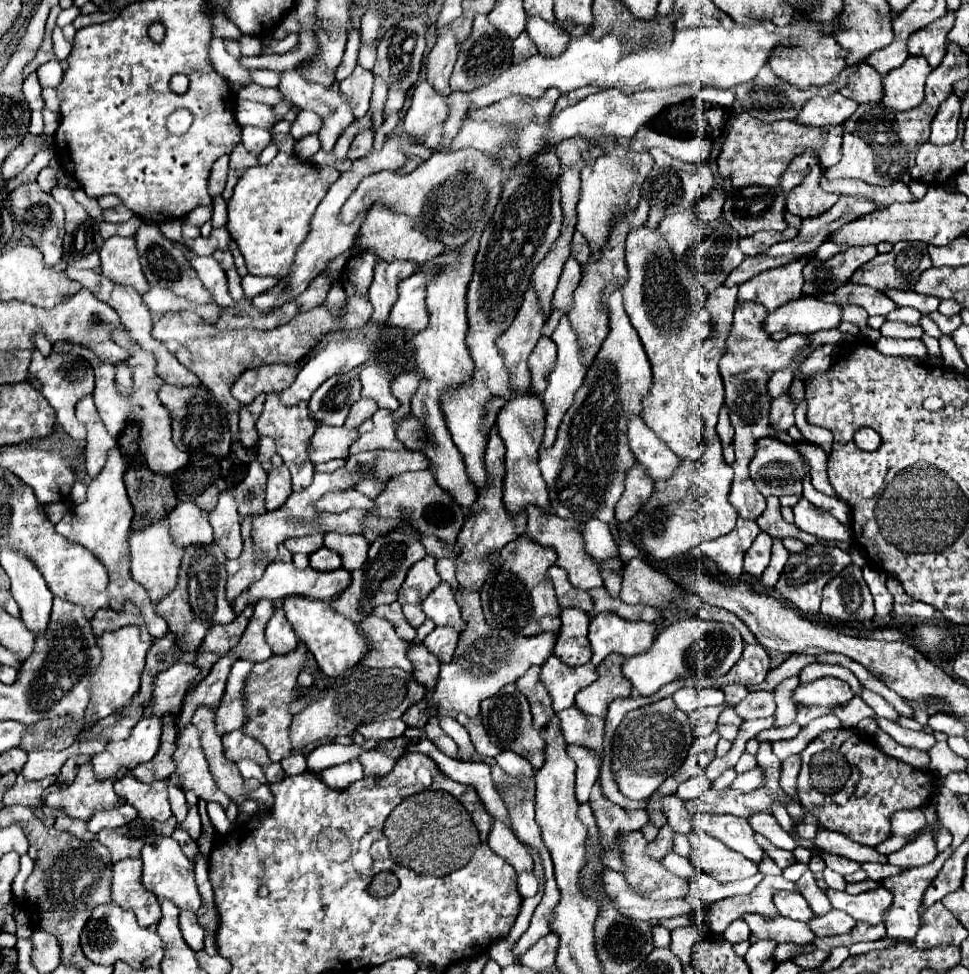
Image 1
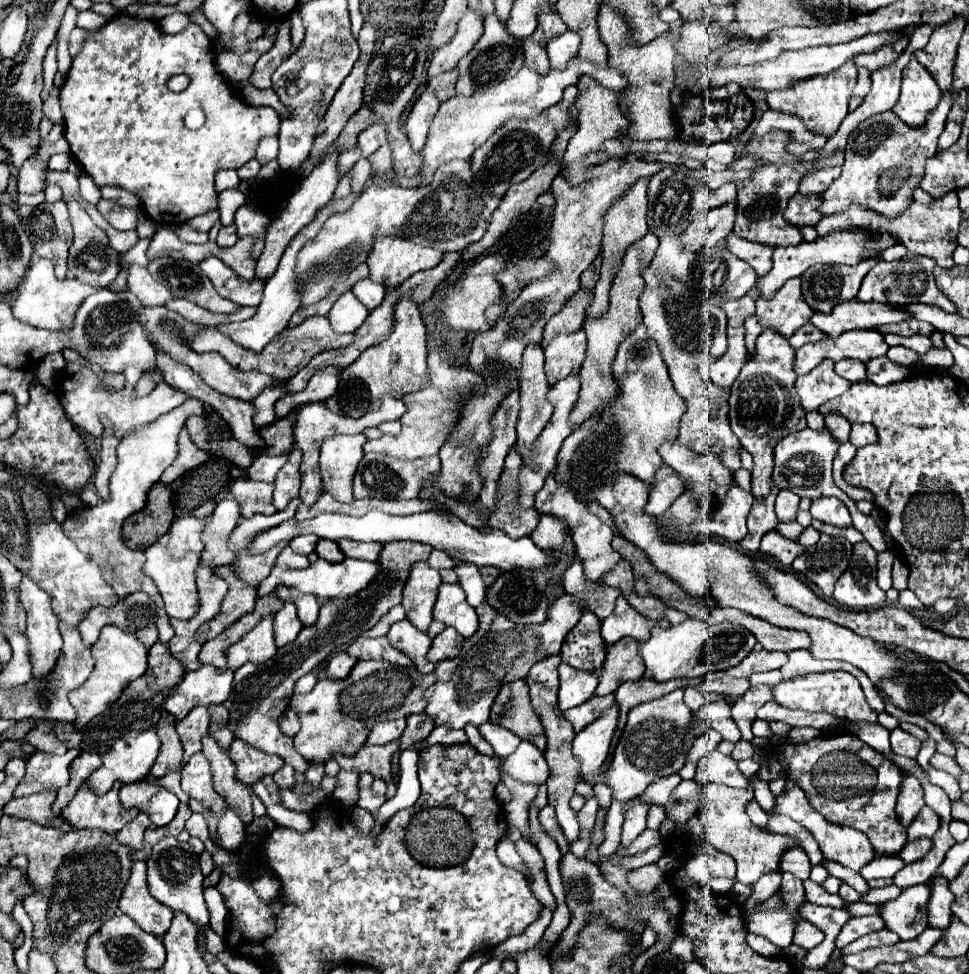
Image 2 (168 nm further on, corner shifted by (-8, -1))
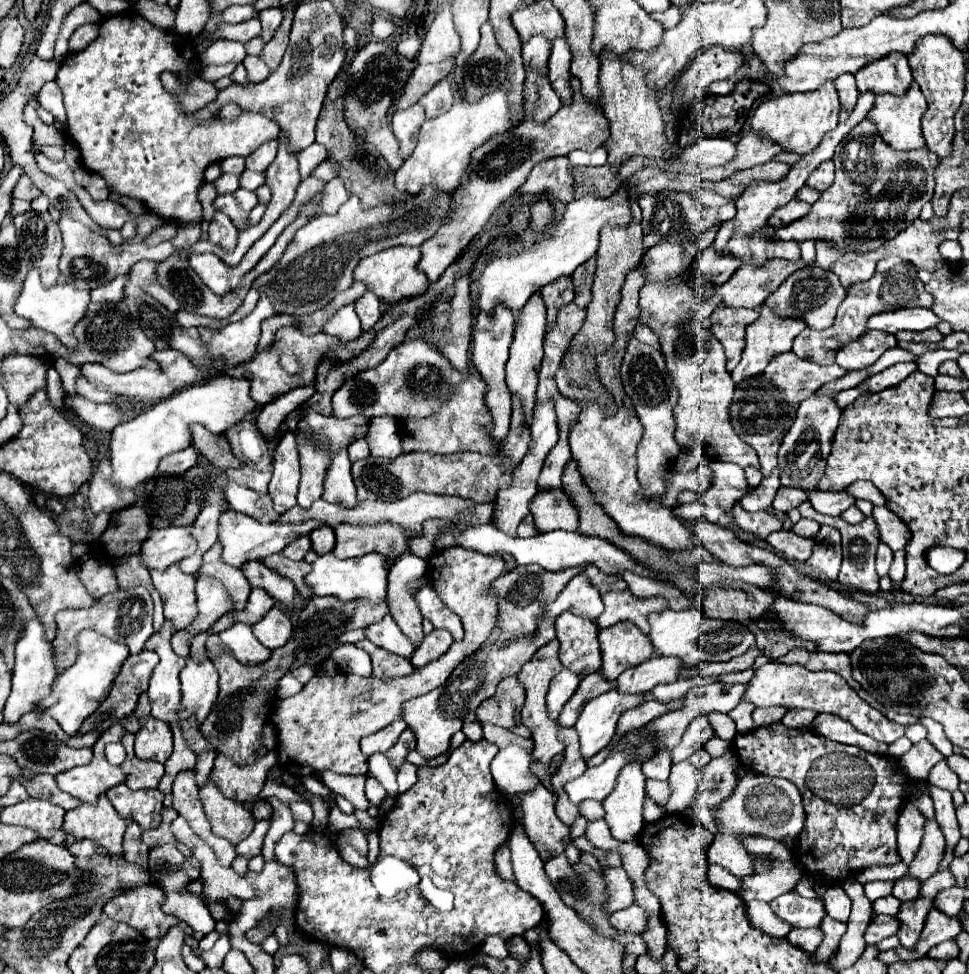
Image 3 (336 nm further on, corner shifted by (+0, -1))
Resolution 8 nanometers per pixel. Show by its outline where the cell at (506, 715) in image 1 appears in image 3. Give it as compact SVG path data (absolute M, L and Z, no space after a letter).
M515 676L505 678L503 682L499 682L495 696L483 700L481 708L477 708L477 720L507 728L523 738L531 738L531 730L521 724L523 702L525 702L523 684Z

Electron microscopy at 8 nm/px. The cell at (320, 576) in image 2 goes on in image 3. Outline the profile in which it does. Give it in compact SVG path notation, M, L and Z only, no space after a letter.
M333 552L319 556L311 564L311 572L305 576L305 582L311 586L315 596L335 596L343 602L355 600L355 598L367 598L369 602L379 602L385 596L387 590L387 568L385 568L385 556L381 554L369 554L361 558L347 558L339 560L333 556Z

